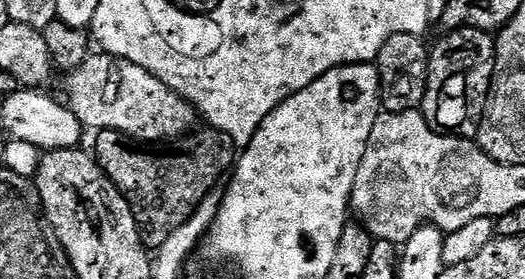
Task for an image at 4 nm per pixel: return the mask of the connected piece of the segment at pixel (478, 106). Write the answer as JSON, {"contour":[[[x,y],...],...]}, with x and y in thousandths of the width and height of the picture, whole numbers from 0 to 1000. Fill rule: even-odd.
{"contour":[[[878,100],[846,122],[830,172],[827,158],[815,204],[815,333],[806,366],[810,391],[830,387],[829,455],[853,480],[905,491],[918,441],[922,391],[930,384],[930,333],[937,323],[943,265],[945,151],[939,118],[926,115],[920,100]]]}

